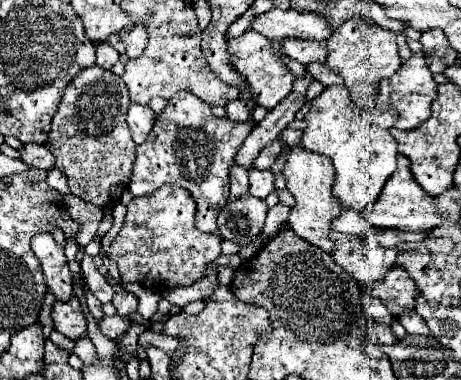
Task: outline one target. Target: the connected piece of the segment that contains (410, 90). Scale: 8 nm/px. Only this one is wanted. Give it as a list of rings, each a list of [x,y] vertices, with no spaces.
[[[422,52],[412,54],[388,82],[382,82],[382,86],[384,86],[384,90],[380,90],[378,98],[384,100],[384,102],[388,102],[388,104],[392,104],[398,110],[398,120],[396,120],[396,128],[398,130],[418,128],[420,124],[424,124],[428,120],[428,116],[430,116],[430,104],[436,98],[436,86],[438,84],[434,82],[432,72],[428,70]]]

